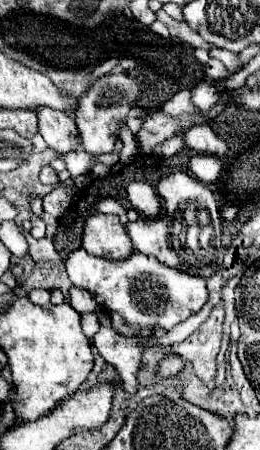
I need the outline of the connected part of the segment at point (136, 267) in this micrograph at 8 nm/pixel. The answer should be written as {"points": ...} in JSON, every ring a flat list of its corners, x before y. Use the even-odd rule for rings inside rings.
{"points":[[79,248,69,254,65,266,73,286,89,290,99,300,99,304,105,304,105,308,111,312,119,312,133,326,161,326,171,330,179,322,197,314,209,300,203,278,183,276,183,272,163,268,163,264,157,260,137,252,127,262,107,262,103,258,89,256,83,248]]}

